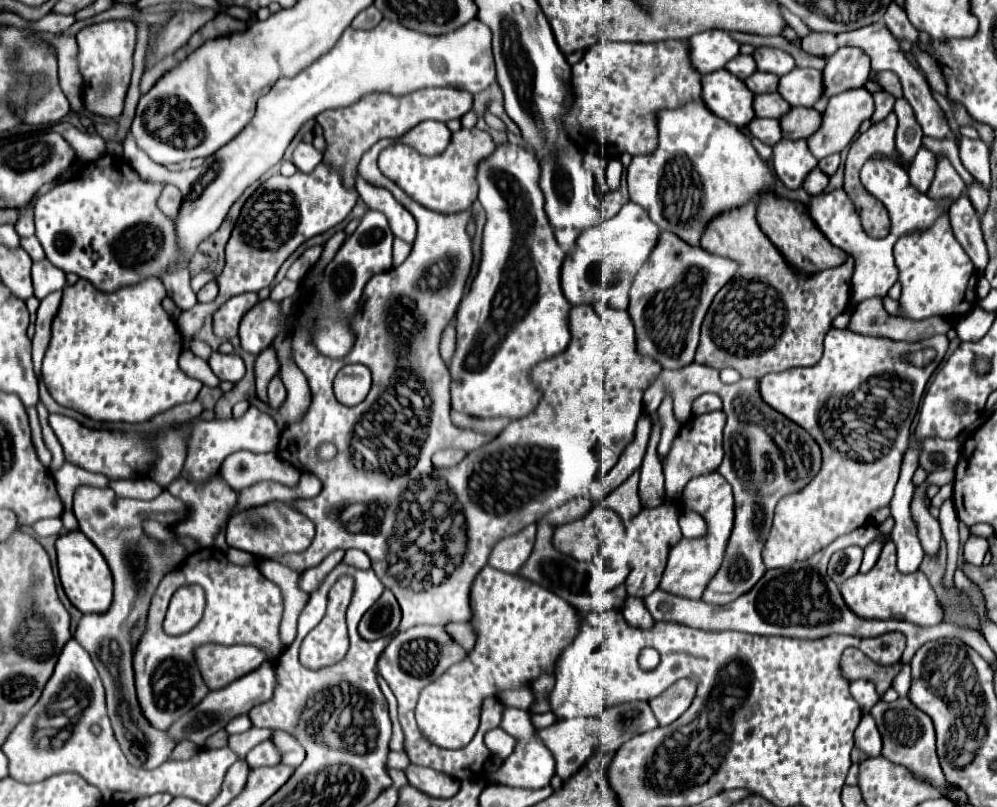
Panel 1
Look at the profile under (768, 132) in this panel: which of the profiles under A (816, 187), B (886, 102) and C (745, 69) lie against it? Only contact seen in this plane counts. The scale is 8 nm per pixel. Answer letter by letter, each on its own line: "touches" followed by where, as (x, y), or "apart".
A: apart
B: apart
C: apart

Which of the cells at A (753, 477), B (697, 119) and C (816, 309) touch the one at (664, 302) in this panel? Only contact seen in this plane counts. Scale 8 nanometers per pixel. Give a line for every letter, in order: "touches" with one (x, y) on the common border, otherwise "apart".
A: touches (679, 368)
B: touches (680, 237)
C: touches (717, 292)

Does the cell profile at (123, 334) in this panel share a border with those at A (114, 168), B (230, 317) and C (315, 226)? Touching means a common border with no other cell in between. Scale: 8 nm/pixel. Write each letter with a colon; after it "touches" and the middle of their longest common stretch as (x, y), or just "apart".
A: touches (118, 287)
B: apart
C: touches (179, 329)

